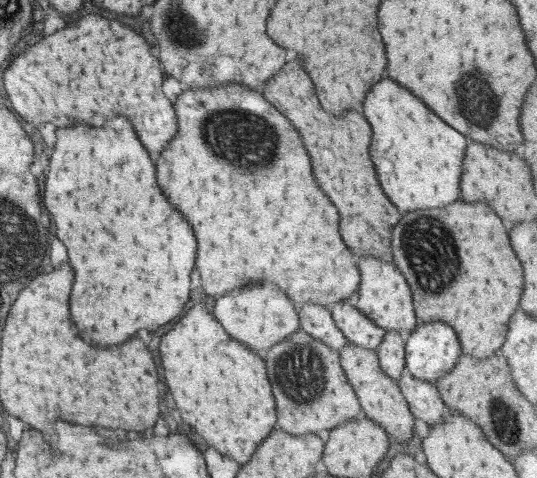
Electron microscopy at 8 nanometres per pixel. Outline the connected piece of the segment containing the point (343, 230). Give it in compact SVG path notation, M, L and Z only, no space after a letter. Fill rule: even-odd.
M300 60L286 64L282 72L264 86L264 96L270 100L270 104L274 102L276 108L298 128L312 158L312 168L318 184L340 212L340 234L344 244L360 256L374 254L376 246L380 246L382 258L392 261L392 231L394 224L398 224L401 218L378 184L368 154L372 130L364 114L350 112L344 118L334 118L324 112L318 104L312 80L308 78ZM368 232L372 232L372 236L368 236Z

